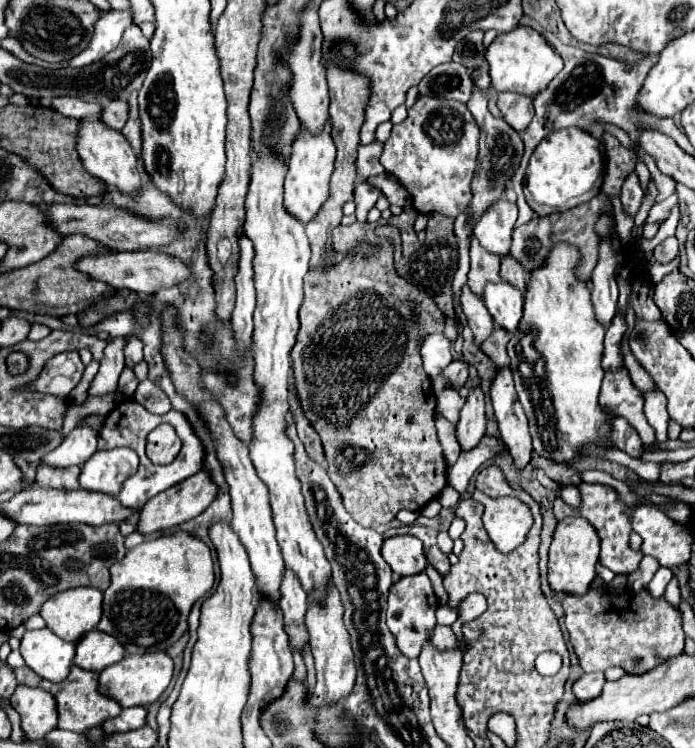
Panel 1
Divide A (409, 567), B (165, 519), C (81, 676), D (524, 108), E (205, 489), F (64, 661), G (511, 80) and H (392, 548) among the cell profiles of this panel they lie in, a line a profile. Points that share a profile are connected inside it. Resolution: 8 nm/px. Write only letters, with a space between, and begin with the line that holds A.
A H
B E
C
D
F
G

